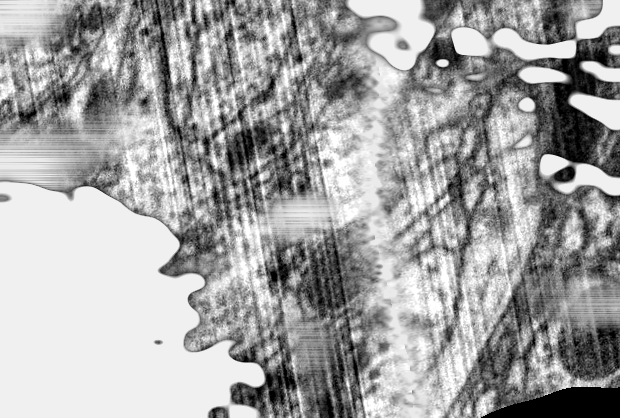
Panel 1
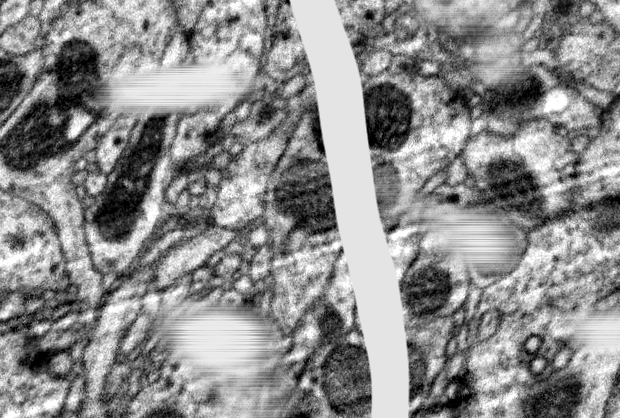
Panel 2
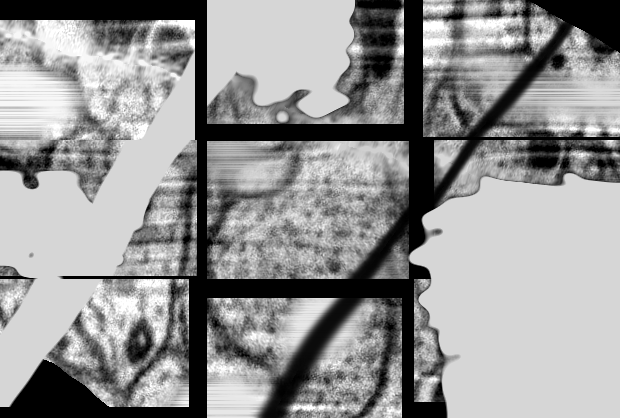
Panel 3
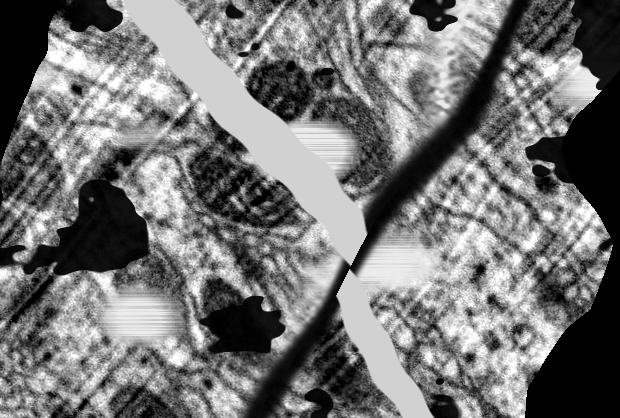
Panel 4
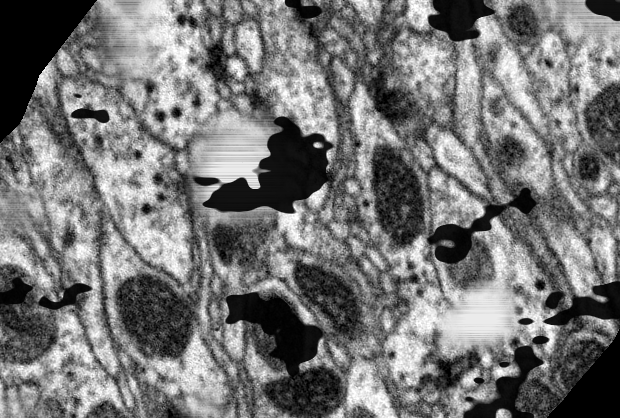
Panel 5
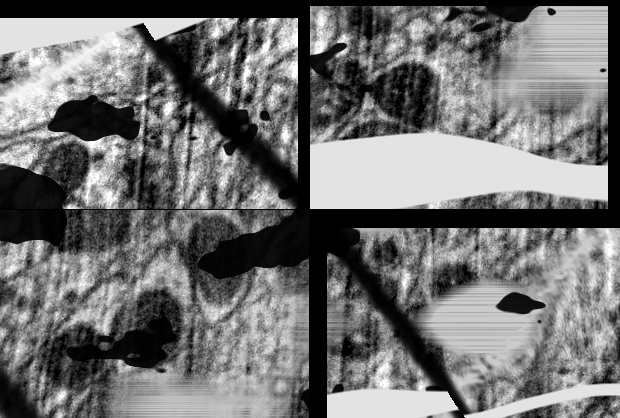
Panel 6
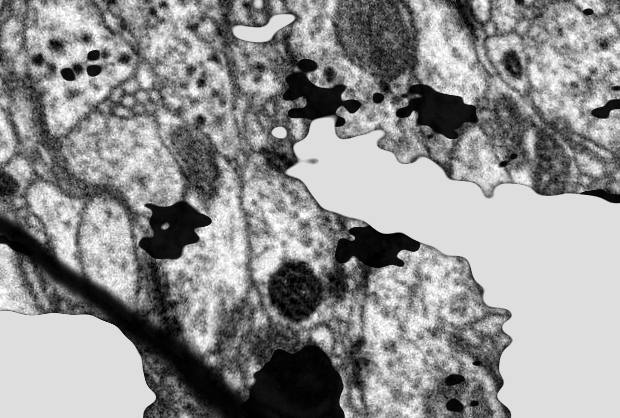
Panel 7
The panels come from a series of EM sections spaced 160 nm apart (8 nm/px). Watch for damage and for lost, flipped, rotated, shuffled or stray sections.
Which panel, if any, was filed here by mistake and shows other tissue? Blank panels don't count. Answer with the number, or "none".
3

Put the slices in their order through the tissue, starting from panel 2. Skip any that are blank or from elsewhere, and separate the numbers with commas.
2, 6, 4, 5, 1, 7

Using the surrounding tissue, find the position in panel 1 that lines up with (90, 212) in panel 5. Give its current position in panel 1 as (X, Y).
(465, 339)

